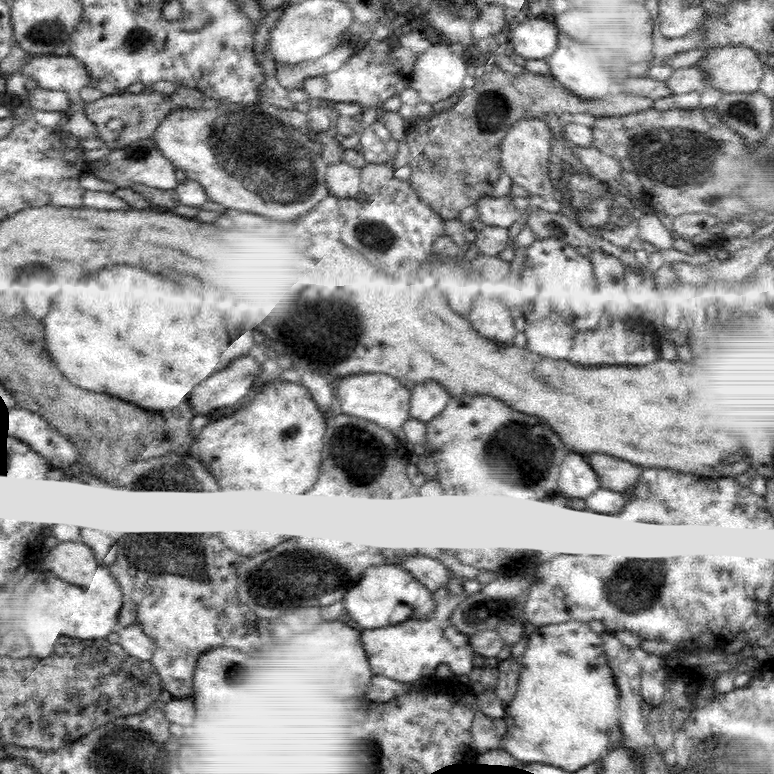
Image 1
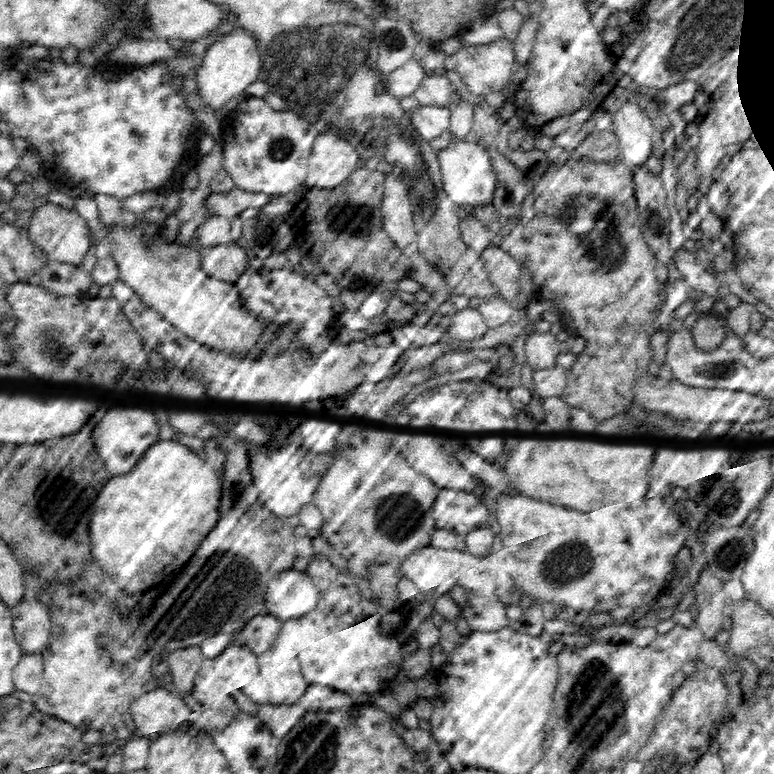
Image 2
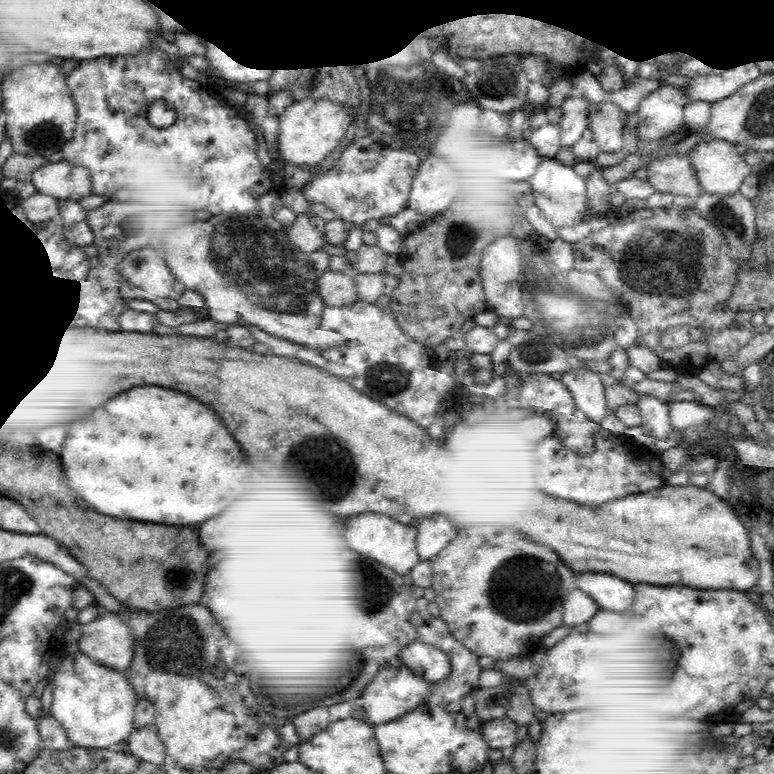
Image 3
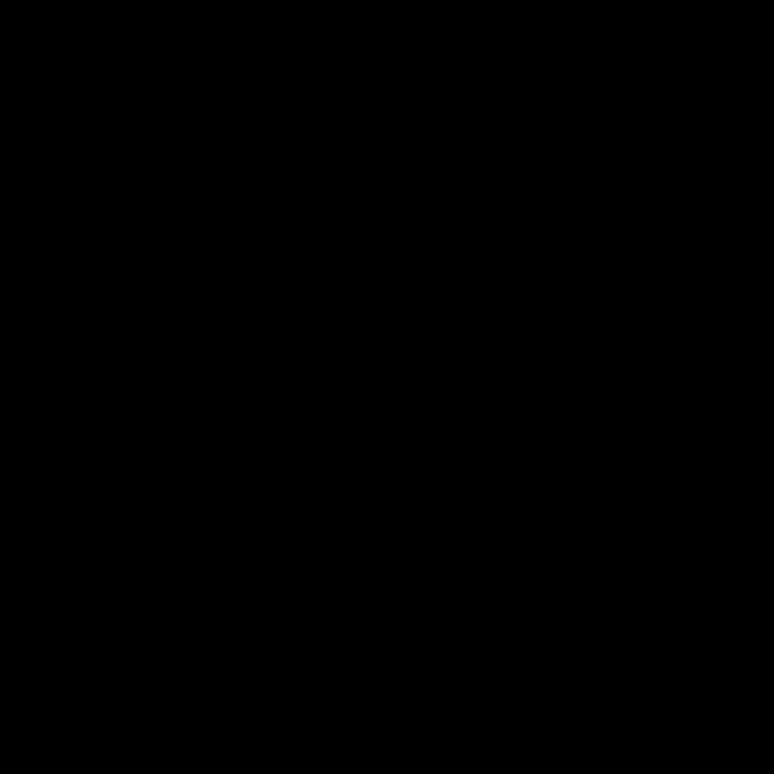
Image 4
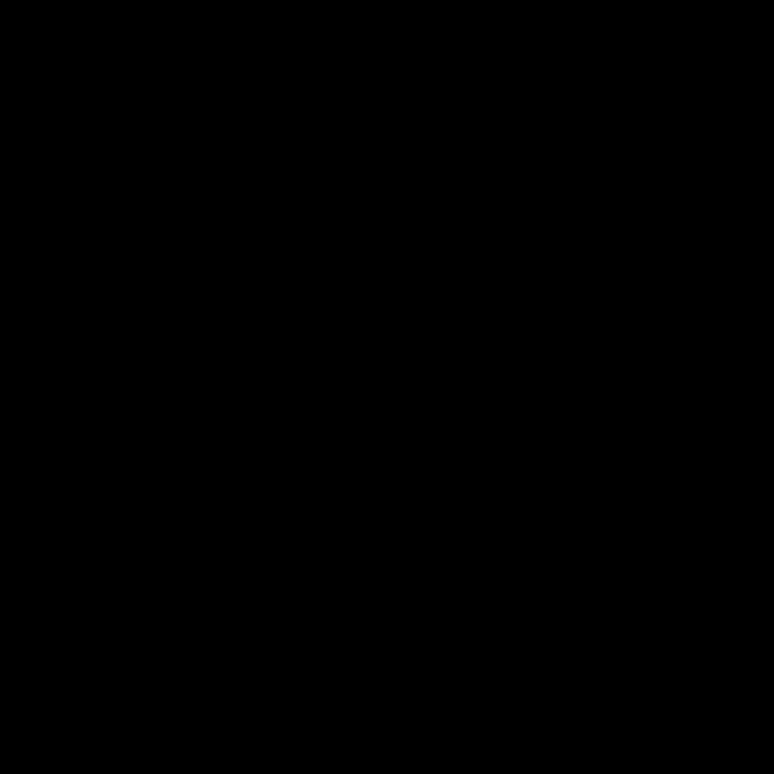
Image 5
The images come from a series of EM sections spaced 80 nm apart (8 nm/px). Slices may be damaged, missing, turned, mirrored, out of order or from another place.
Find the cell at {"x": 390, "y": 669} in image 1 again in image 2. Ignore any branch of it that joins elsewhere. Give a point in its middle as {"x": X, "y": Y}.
{"x": 355, "y": 646}

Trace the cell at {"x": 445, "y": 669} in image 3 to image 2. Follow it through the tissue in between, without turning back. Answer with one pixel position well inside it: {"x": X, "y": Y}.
{"x": 292, "y": 594}

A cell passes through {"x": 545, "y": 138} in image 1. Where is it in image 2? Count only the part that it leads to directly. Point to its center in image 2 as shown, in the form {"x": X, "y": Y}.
{"x": 397, "y": 218}

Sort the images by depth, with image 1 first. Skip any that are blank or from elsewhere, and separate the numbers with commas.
1, 3, 2

